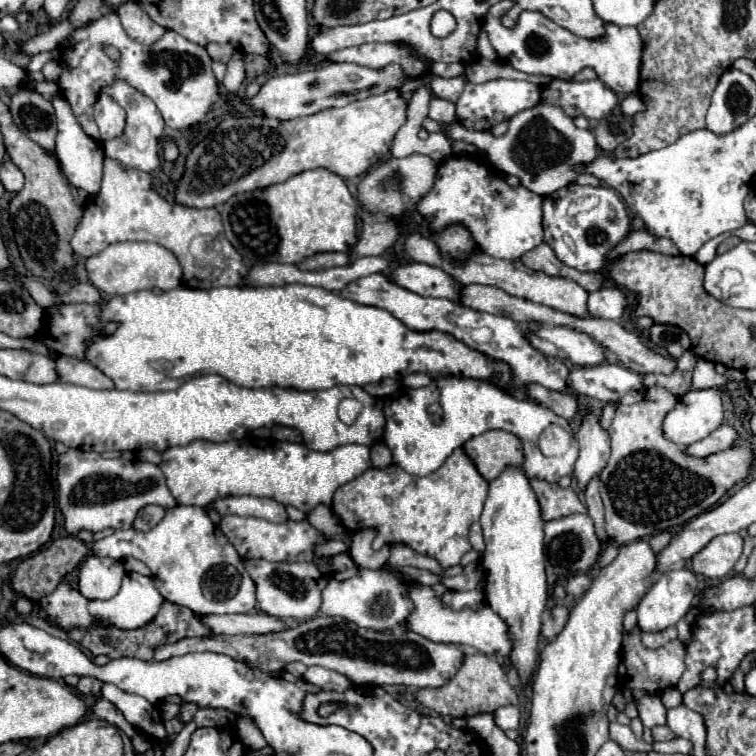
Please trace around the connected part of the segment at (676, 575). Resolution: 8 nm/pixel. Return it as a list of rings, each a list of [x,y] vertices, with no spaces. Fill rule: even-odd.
[[[681,568],[681,570],[661,574],[661,578],[649,588],[649,592],[643,596],[643,600],[637,606],[637,620],[639,620],[641,632],[661,632],[669,626],[675,626],[693,606],[697,592],[699,588],[693,572]]]

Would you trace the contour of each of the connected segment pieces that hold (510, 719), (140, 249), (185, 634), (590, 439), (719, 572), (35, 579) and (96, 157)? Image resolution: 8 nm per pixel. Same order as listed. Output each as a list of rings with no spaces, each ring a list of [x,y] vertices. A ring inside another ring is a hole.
[[[503,706],[495,712],[495,724],[501,730],[517,730],[519,728],[519,710],[517,706]]]
[[[119,242],[107,246],[101,254],[87,258],[87,272],[93,286],[105,294],[131,294],[137,290],[173,290],[181,284],[181,264],[177,256],[153,242]]]
[[[167,600],[163,602],[159,614],[149,624],[145,624],[143,628],[137,628],[137,630],[119,630],[115,626],[93,626],[89,630],[81,630],[81,628],[67,630],[67,636],[73,642],[81,644],[85,650],[89,650],[93,656],[99,656],[99,654],[105,654],[109,658],[129,656],[129,658],[145,660],[145,662],[151,662],[153,650],[163,644],[173,644],[177,640],[191,638],[191,636],[211,636],[211,634],[213,634],[211,628],[201,620],[201,616],[197,616],[193,610],[189,610],[185,606],[179,606],[179,604],[173,604]]]
[[[595,412],[583,414],[577,430],[577,442],[581,450],[575,462],[575,478],[579,486],[585,488],[585,484],[597,476],[609,460],[609,434]]]
[[[739,534],[715,536],[705,548],[701,548],[693,560],[693,572],[703,574],[711,580],[721,580],[733,572],[735,562],[743,550],[743,538]]]
[[[61,536],[61,538],[53,540],[47,548],[43,548],[43,550],[39,550],[39,552],[35,552],[33,556],[25,558],[23,562],[19,562],[17,572],[15,572],[13,580],[11,580],[13,590],[15,590],[17,594],[27,596],[27,598],[33,600],[33,602],[39,602],[43,596],[49,596],[49,594],[57,588],[57,584],[59,584],[71,570],[75,570],[75,566],[79,566],[79,564],[87,558],[87,554],[89,554],[89,548],[87,548],[81,540],[77,540],[77,538],[73,538],[73,536]]]
[[[53,100],[53,106],[57,112],[57,122],[59,122],[55,156],[61,164],[61,170],[75,188],[87,190],[91,196],[95,196],[101,188],[101,178],[103,178],[103,160],[105,160],[103,146],[99,140],[85,134],[85,130],[81,128],[81,124],[77,122],[77,118],[71,112],[71,106],[65,100]]]

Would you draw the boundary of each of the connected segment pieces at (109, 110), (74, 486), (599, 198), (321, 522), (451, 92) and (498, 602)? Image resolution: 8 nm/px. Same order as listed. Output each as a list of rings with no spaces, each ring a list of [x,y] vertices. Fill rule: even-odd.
[[[95,102],[95,122],[99,126],[101,142],[113,140],[123,134],[125,110],[117,102]]]
[[[71,448],[59,456],[59,510],[65,516],[65,530],[77,534],[79,530],[99,532],[105,528],[127,530],[133,526],[137,512],[147,504],[159,504],[173,508],[175,498],[171,496],[165,476],[159,466],[143,460],[125,458],[101,458],[97,452],[83,452]]]
[[[575,182],[543,198],[543,228],[545,242],[557,258],[579,272],[601,270],[605,266],[605,254],[631,230],[627,208],[613,188],[579,186]]]
[[[323,504],[317,506],[313,512],[307,514],[307,520],[315,528],[319,528],[321,532],[325,532],[327,538],[333,538],[337,534],[345,534],[345,530],[341,528],[341,524],[337,524],[337,518],[333,516],[333,512],[331,512],[329,506],[323,506]]]
[[[459,76],[459,78],[433,78],[431,80],[431,90],[435,96],[443,98],[443,100],[449,100],[449,102],[457,102],[461,92],[463,92],[463,86],[465,86],[465,78]]]
[[[507,466],[489,482],[489,496],[481,514],[485,552],[481,556],[485,568],[485,598],[487,604],[513,628],[517,648],[511,652],[511,662],[527,684],[537,664],[537,636],[541,630],[541,614],[547,602],[545,552],[543,552],[543,518],[537,496],[529,478],[521,468]]]

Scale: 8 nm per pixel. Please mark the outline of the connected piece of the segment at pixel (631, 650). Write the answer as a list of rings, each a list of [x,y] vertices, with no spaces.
[[[635,628],[633,634],[625,634],[623,638],[623,660],[619,664],[619,682],[621,686],[631,688],[631,690],[645,690],[649,694],[661,694],[663,690],[673,688],[677,680],[681,678],[685,670],[683,654],[685,654],[685,644],[681,640],[673,640],[661,646],[659,650],[647,650],[641,644],[639,628]]]

